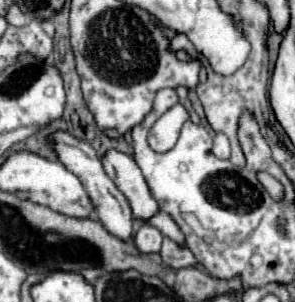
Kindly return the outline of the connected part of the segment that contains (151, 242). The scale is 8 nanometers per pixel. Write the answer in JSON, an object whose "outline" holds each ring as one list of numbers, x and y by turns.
{"outline":[[143,224,143,226,137,230,135,238,133,238,135,246,137,246,139,252,143,252,143,254,159,252,159,250,161,250,161,240,163,240,163,234,161,234,157,228,149,226,149,224]]}

